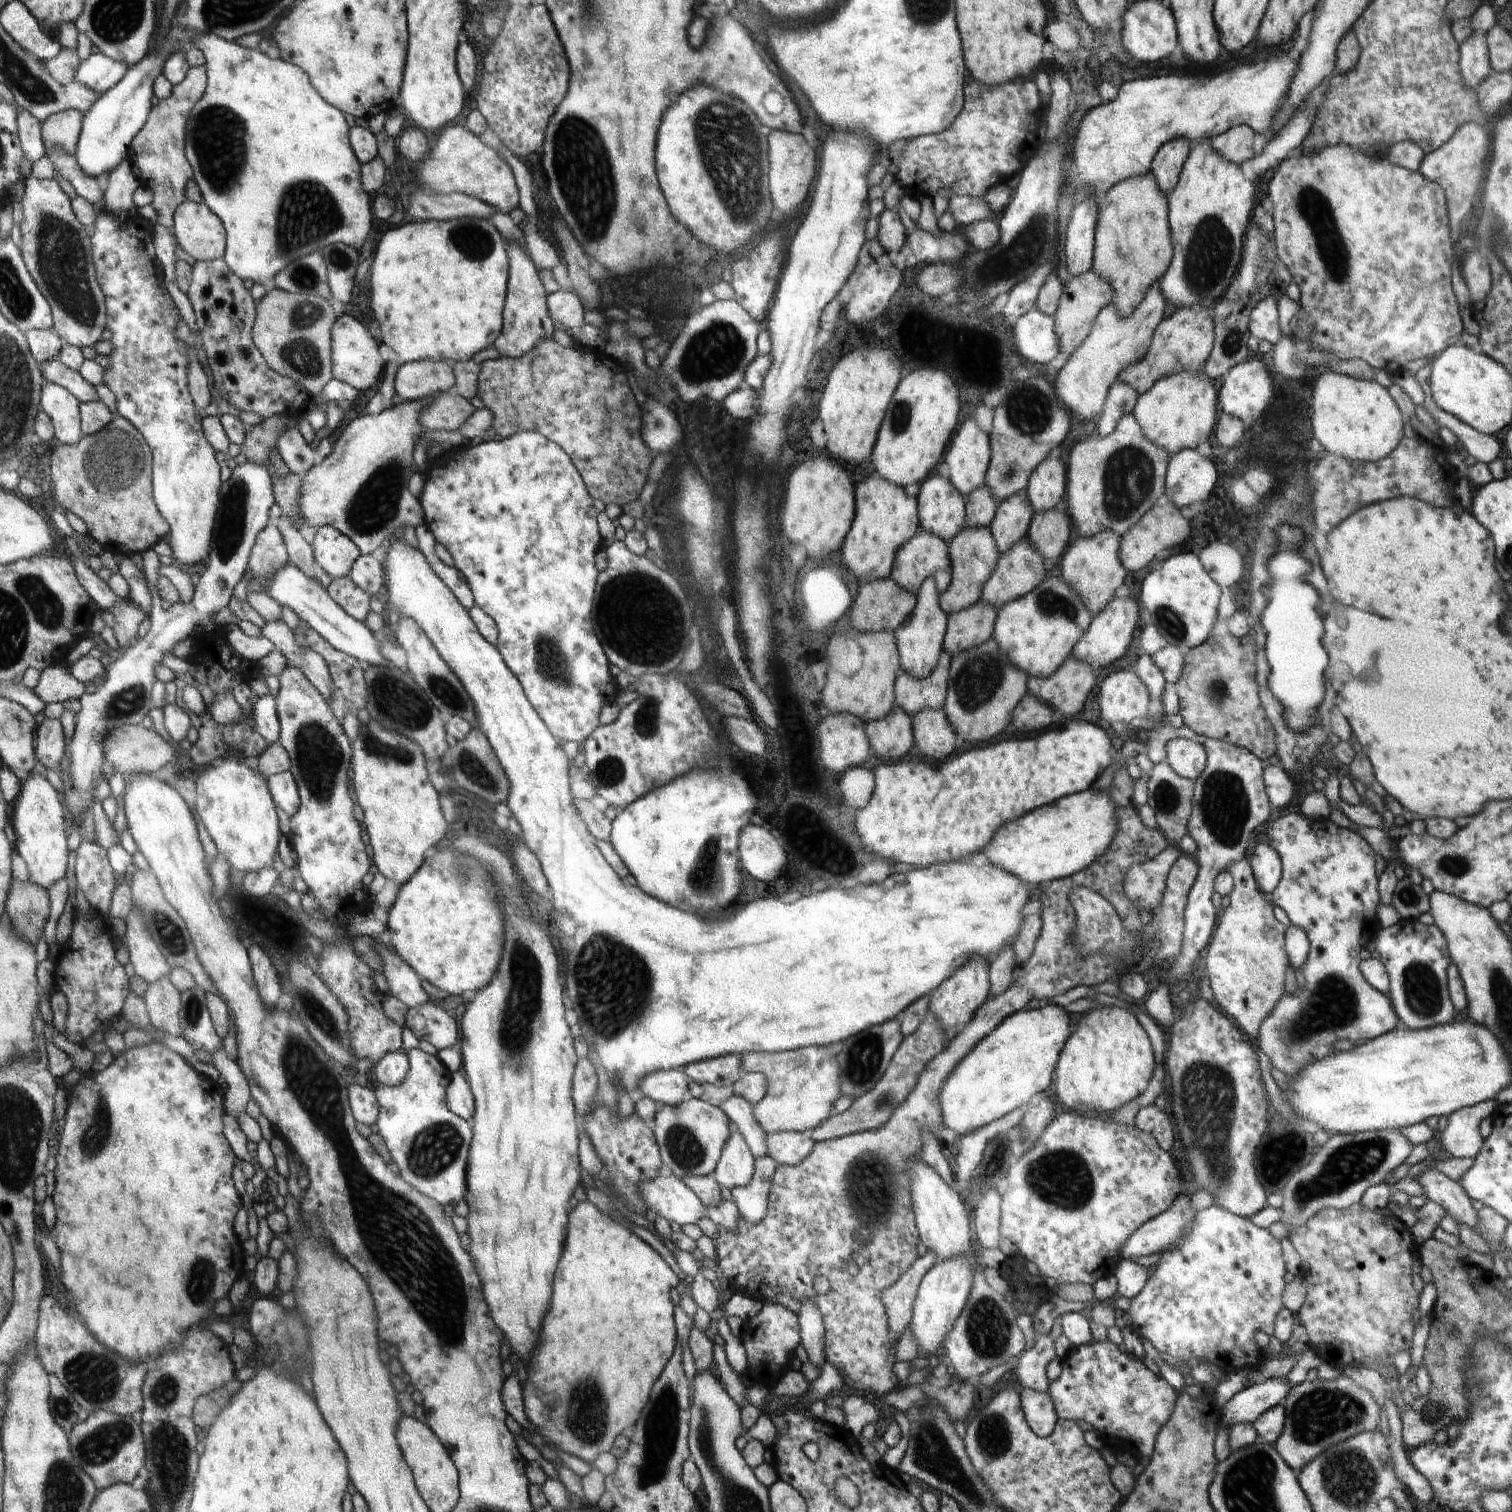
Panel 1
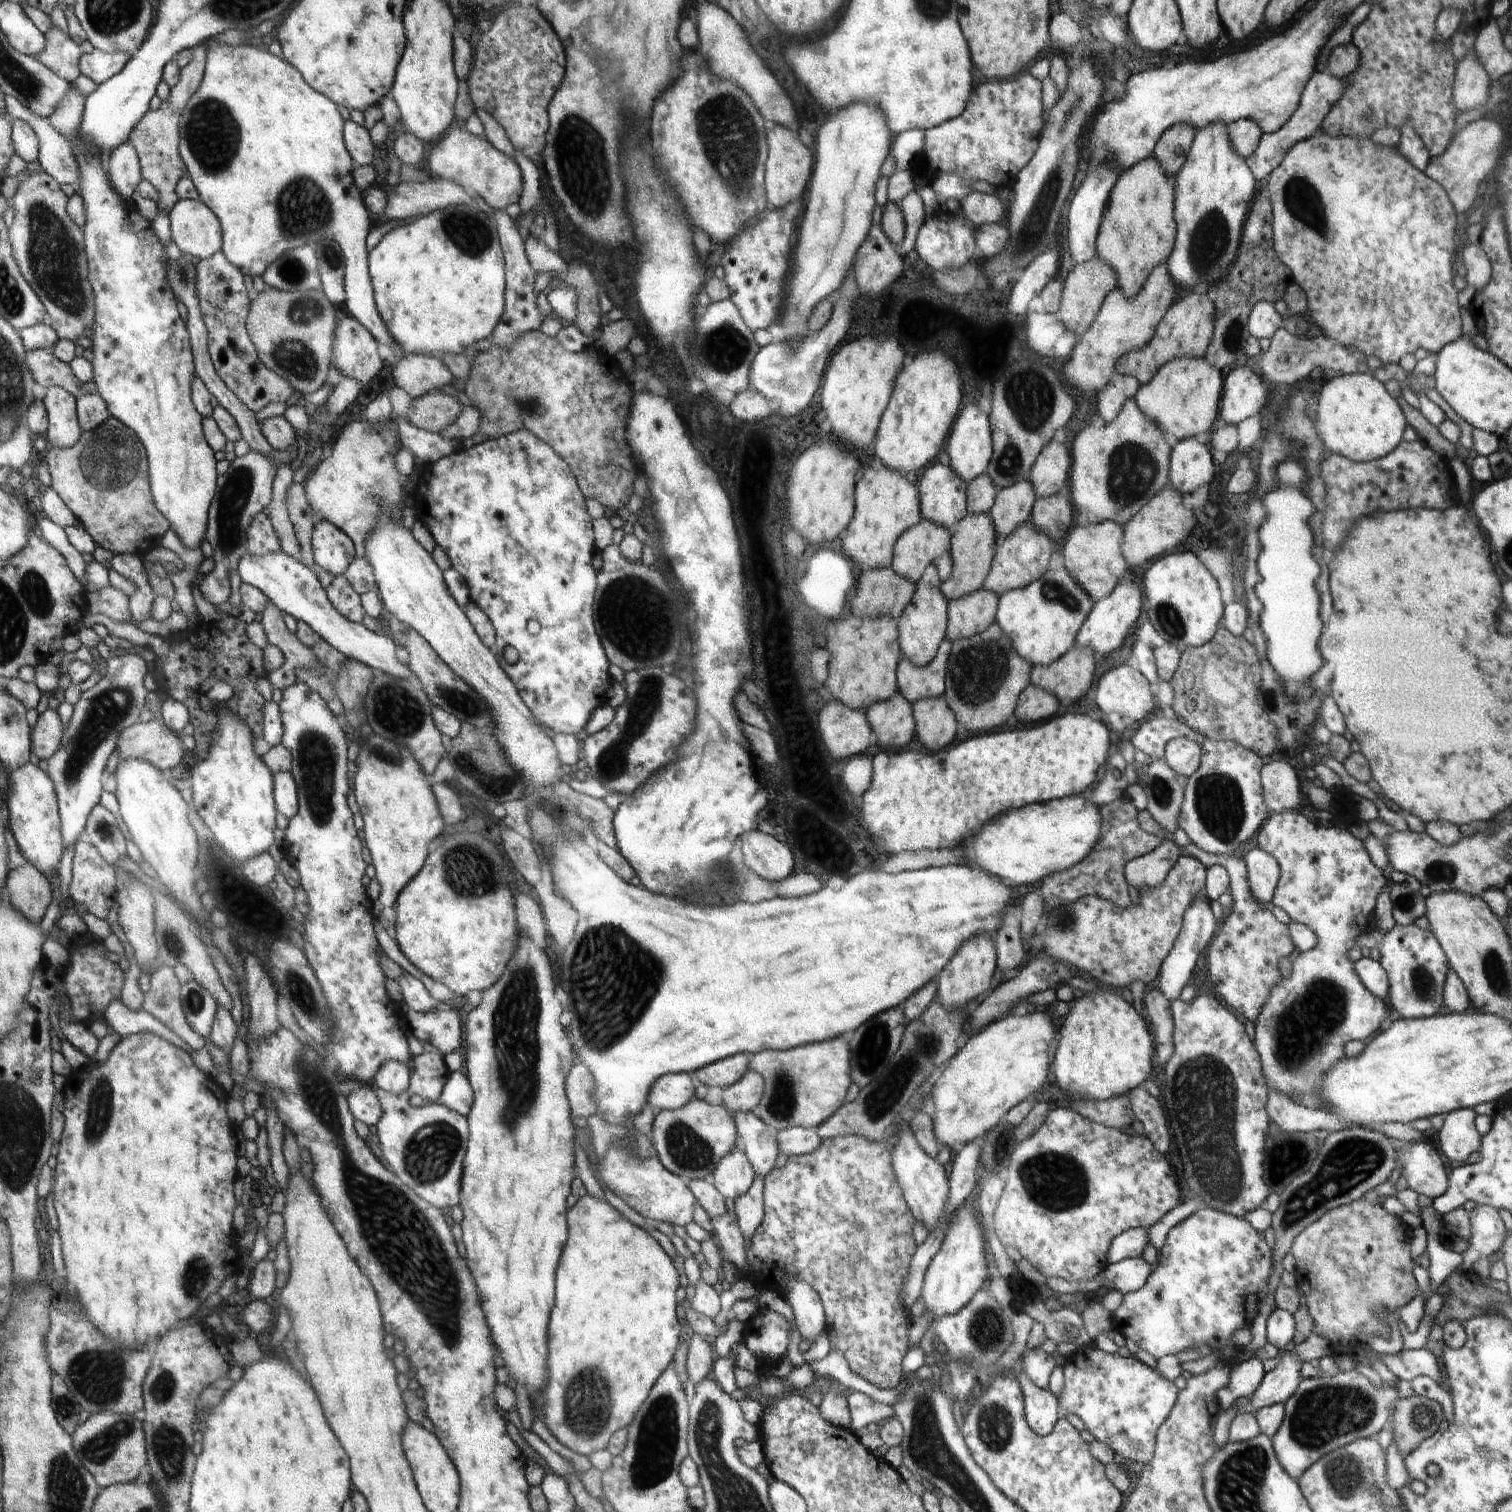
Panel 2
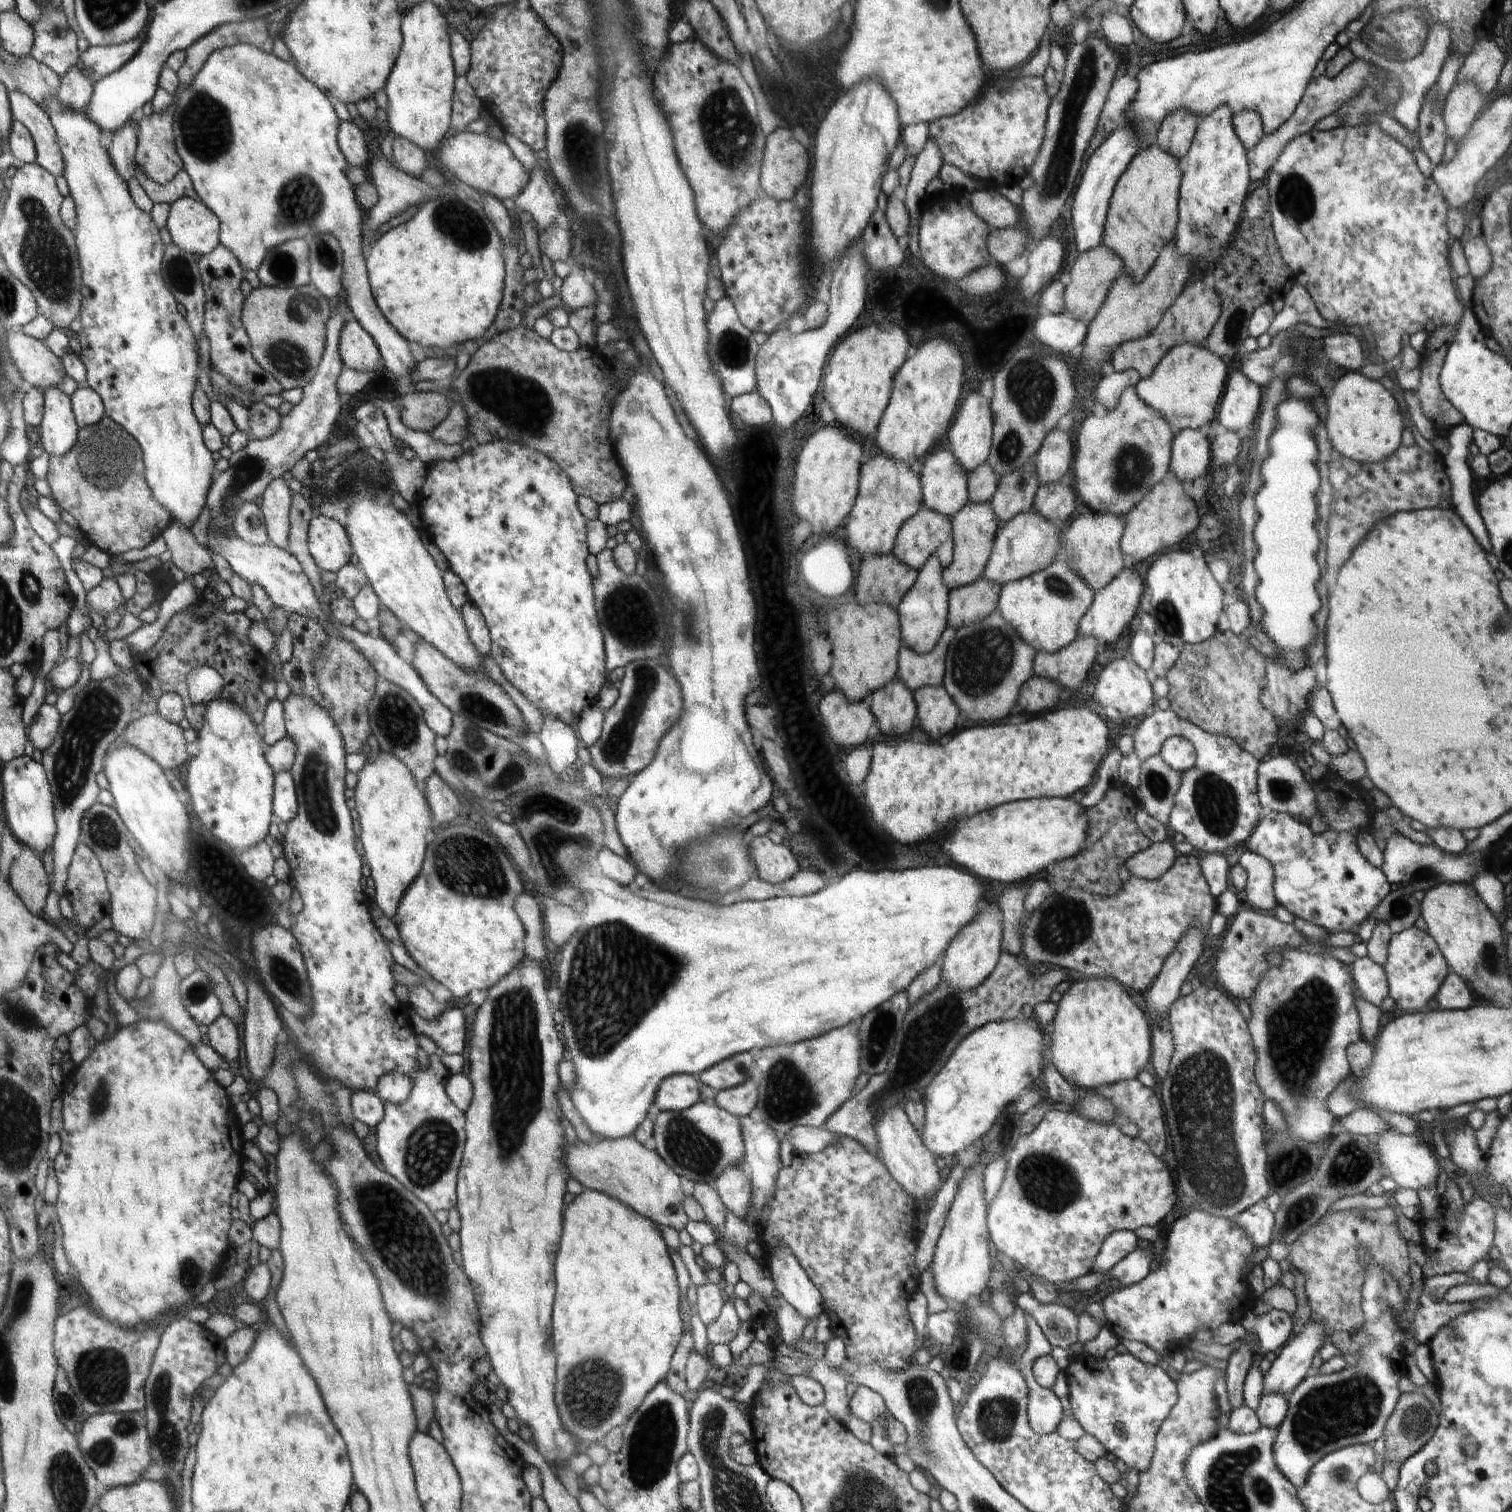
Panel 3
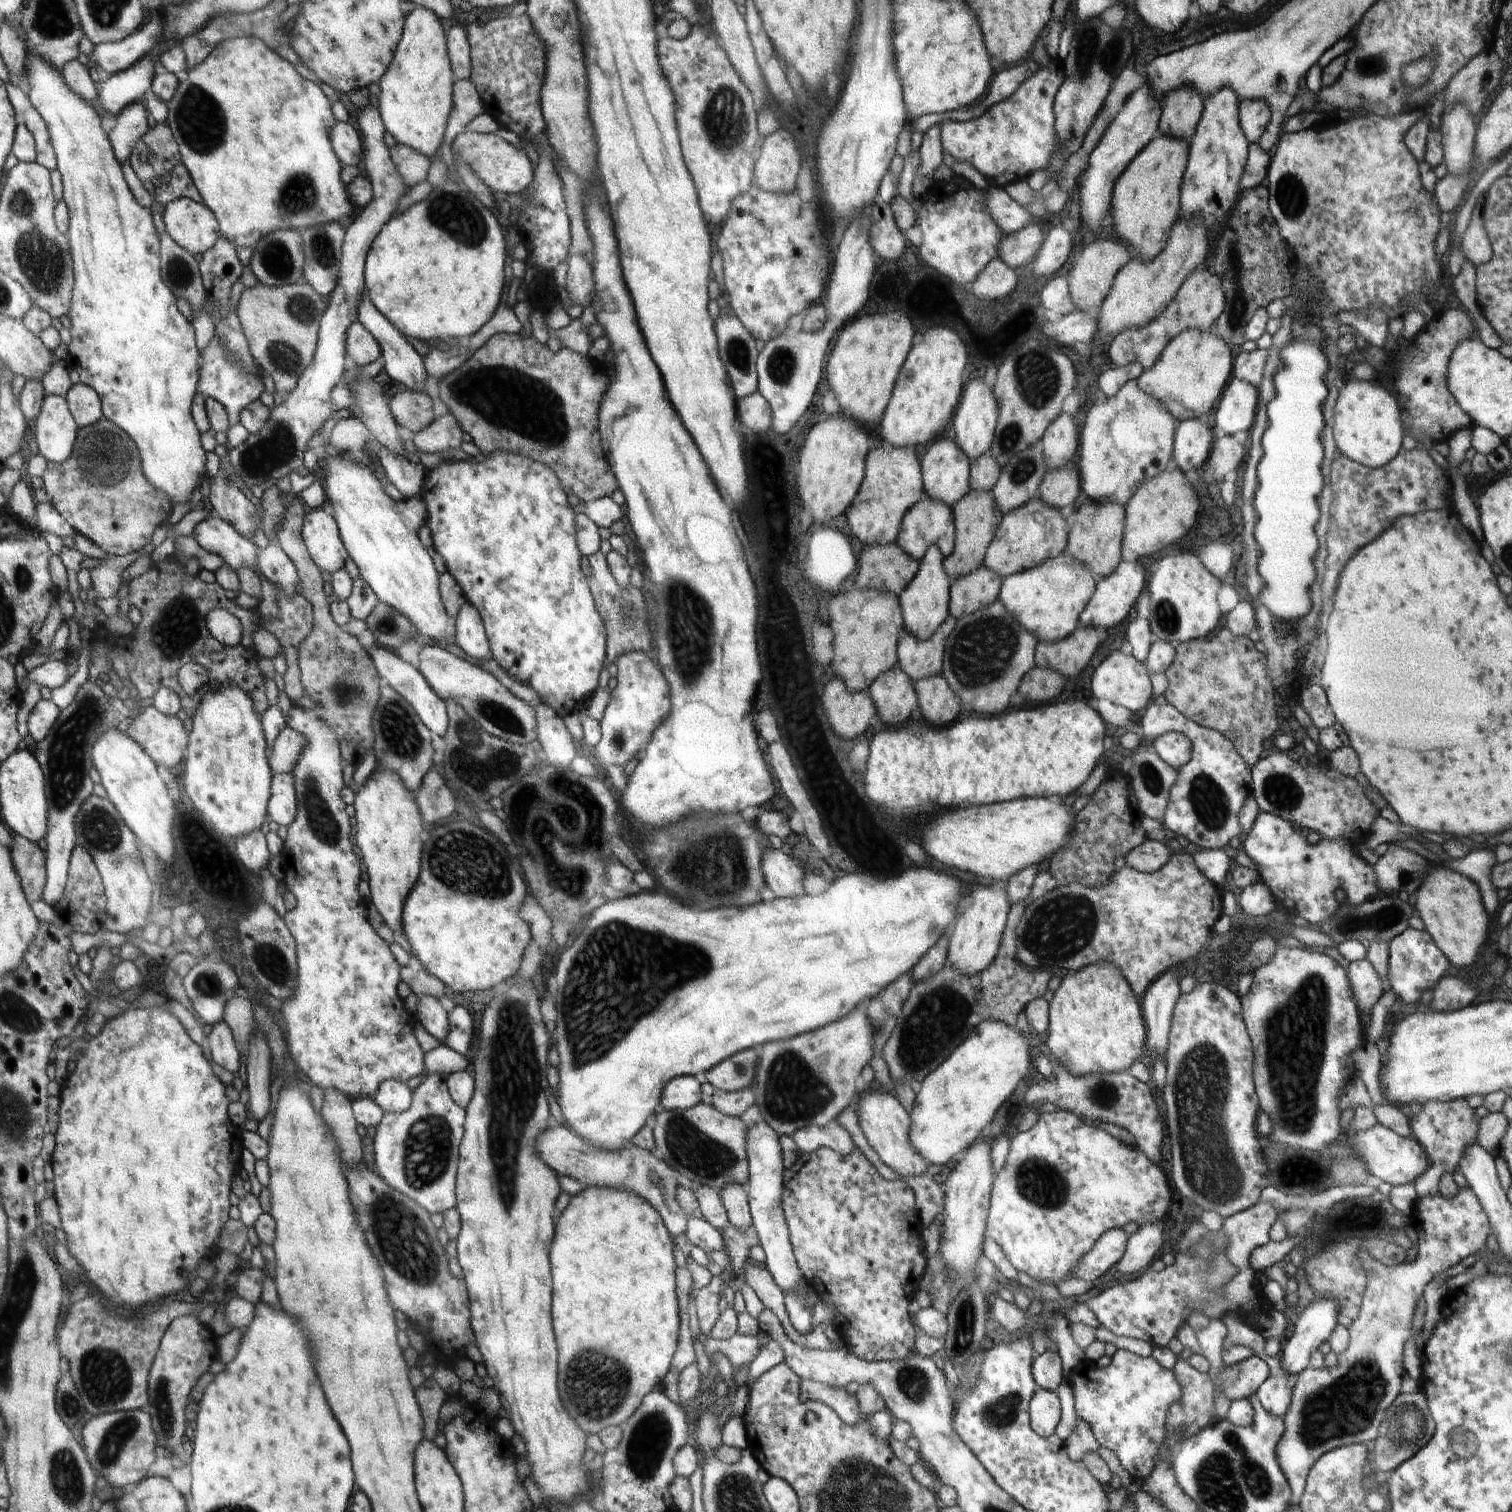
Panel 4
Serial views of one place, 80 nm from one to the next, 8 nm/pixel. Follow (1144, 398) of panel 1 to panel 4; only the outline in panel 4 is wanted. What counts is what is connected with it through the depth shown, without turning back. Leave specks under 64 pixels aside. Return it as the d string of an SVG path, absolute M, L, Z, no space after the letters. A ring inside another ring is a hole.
M1215 324L1207 333L1184 331L1162 351L1156 364L1138 378L1138 386L1154 397L1173 416L1174 424L1184 419L1198 419L1214 408L1232 372L1234 357L1222 337L1215 335Z

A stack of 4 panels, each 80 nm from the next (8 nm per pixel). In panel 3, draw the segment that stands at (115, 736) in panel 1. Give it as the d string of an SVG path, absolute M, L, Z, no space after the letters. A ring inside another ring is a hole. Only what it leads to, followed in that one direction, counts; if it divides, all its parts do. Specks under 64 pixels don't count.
M158 712L132 720L120 740L157 761L166 770L176 771L176 766L188 758L182 729Z

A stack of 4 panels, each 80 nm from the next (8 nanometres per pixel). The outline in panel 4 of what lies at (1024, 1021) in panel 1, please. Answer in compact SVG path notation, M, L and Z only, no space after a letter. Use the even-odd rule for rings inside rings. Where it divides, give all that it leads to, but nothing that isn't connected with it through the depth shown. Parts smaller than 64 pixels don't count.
M998 1021L982 1022L940 1067L933 1070L920 1086L916 1087L916 1102L909 1115L912 1117L910 1140L918 1152L921 1152L930 1164L942 1166L954 1154L969 1148L972 1142L979 1138L978 1134L982 1132L982 1128L992 1122L994 1114L1016 1090L1018 1083L1028 1076L1034 1051L1035 1048L1032 1048L1022 1033L1012 1028L1012 1025Z

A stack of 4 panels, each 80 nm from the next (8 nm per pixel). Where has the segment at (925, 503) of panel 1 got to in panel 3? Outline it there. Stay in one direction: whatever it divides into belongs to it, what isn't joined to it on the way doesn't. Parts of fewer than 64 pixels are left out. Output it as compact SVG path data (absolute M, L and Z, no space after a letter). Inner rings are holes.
M950 449L933 450L923 460L924 466L922 466L919 479L922 481L926 506L952 520L953 516L969 503L968 472L961 467Z

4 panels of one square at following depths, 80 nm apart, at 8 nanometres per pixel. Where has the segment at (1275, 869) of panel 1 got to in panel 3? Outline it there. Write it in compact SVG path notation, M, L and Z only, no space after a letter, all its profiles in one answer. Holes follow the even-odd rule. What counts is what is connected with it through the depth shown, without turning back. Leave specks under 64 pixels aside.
M1248 850L1238 862L1247 872L1247 885L1244 889L1244 910L1262 915L1262 910L1274 910L1277 900L1274 892L1274 867L1259 854Z

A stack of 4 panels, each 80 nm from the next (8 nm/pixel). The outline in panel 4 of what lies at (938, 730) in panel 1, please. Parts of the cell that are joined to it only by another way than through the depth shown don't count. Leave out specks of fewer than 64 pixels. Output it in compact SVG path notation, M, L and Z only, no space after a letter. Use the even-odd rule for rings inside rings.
M940 674L917 682L921 713L929 726L954 724L961 709L961 700Z

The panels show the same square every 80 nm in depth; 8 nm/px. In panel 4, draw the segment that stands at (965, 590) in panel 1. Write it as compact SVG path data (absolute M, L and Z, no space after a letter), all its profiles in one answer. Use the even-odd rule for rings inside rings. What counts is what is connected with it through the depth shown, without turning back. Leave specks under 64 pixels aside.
M972 489L964 499L954 504L952 509L955 520L956 546L953 548L952 554L945 558L944 567L948 576L955 580L972 574L983 566L986 549L994 540L1002 512L992 492L976 492Z

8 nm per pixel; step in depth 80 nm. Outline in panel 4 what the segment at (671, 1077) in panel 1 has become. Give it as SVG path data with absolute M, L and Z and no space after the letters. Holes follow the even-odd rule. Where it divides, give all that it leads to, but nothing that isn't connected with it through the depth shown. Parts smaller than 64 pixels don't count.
M681 1076L666 1084L658 1110L687 1109L704 1100L696 1077Z

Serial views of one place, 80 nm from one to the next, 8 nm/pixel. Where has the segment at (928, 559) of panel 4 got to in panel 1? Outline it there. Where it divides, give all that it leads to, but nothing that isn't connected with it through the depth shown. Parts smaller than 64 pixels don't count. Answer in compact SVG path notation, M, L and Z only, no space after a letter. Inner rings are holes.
M928 576L921 588L918 588L917 607L914 608L913 612L910 612L905 623L900 624L895 631L898 638L898 652L901 653L902 658L902 670L908 672L912 678L918 678L918 680L928 678L940 660L947 631L948 615L946 610L942 609L940 594L934 583L934 578Z

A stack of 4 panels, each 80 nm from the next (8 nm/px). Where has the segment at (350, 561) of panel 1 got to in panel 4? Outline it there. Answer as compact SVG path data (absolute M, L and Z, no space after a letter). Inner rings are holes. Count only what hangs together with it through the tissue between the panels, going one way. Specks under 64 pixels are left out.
M307 508L302 523L302 536L314 564L326 572L344 568L349 551L341 539L334 517L322 508Z

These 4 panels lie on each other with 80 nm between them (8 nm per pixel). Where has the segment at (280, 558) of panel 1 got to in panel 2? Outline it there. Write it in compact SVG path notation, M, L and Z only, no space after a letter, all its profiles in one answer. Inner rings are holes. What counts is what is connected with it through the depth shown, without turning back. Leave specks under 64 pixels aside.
M258 512L252 518L252 524L250 524L246 536L248 536L246 538L246 549L248 552L257 553L258 556L281 550L278 536L274 534L274 528L270 524L268 515L264 512Z

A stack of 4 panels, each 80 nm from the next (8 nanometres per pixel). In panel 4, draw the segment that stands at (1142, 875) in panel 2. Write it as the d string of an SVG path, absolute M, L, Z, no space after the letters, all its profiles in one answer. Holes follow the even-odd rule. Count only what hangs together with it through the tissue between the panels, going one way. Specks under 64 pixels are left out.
M1147 839L1124 858L1126 866L1141 873L1158 872L1169 860L1172 852L1166 843Z

